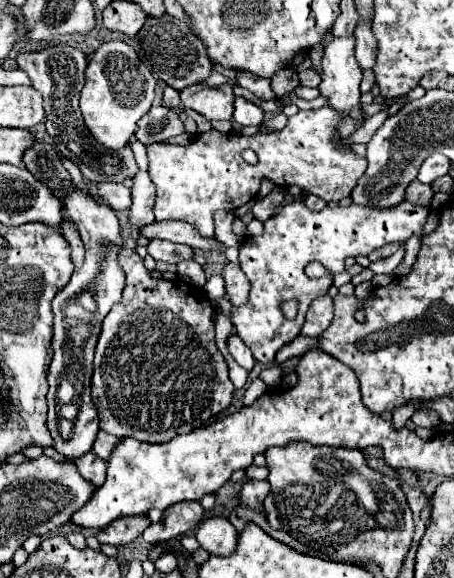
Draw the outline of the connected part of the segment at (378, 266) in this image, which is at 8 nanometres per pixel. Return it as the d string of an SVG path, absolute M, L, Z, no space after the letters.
M401 244L399 252L395 252L393 256L389 256L387 260L381 260L381 262L372 262L369 265L369 270L371 270L373 274L393 274L393 270L395 270L395 268L401 264L403 256L405 256L405 244Z

